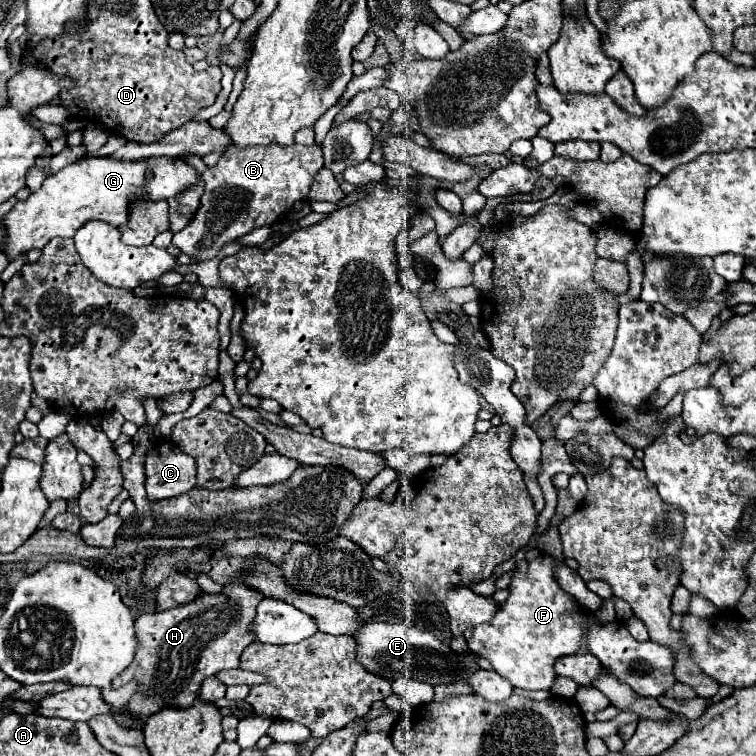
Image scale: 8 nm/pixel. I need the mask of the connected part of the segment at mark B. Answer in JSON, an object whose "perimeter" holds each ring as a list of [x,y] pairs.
{"perimeter":[[[268,145],[268,147],[228,147],[216,167],[208,167],[202,175],[206,189],[202,205],[186,229],[174,233],[172,243],[198,261],[212,259],[220,249],[256,227],[272,225],[282,215],[288,217],[292,205],[308,197],[314,175],[324,165],[318,145]]]}

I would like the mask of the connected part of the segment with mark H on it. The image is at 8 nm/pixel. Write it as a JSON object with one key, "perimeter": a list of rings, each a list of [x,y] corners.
{"perimeter":[[[234,581],[234,585],[224,587],[222,595],[202,593],[194,603],[140,615],[136,621],[140,649],[136,651],[132,665],[114,679],[114,687],[122,687],[132,679],[138,681],[138,689],[128,703],[130,713],[146,719],[168,705],[188,707],[198,697],[206,677],[240,667],[240,655],[254,639],[250,625],[260,601],[260,593]]]}

